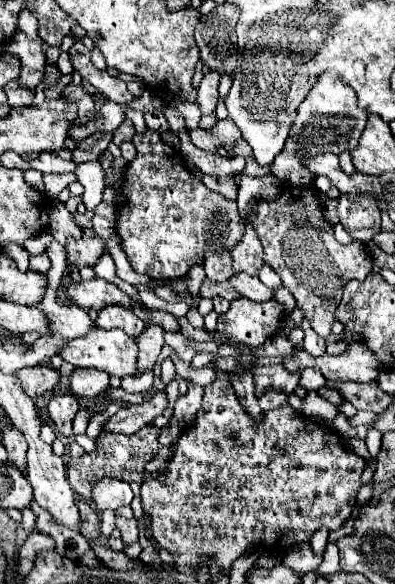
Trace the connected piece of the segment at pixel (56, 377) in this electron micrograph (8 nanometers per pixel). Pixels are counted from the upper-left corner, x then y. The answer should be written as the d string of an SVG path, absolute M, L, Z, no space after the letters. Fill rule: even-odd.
M34 366L34 368L24 368L20 372L16 372L16 376L20 378L24 390L34 398L40 396L48 390L54 390L54 386L60 382L60 372L54 370L52 366Z

